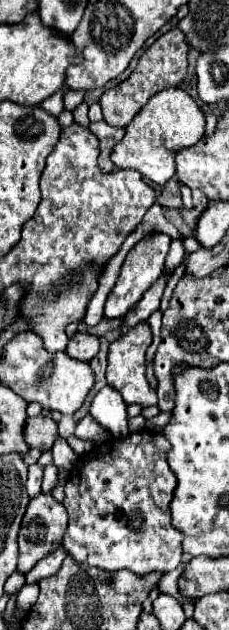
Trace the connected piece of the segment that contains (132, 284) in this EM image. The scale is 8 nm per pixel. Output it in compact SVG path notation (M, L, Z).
M152 232L148 234L144 240L140 240L126 256L124 264L122 264L122 270L120 270L120 276L114 284L114 288L110 290L108 298L106 298L106 306L104 306L104 316L106 318L122 318L130 308L136 306L136 302L142 298L142 294L154 284L154 280L162 274L164 270L164 260L166 260L166 254L168 254L168 248L170 248L170 242L172 238L168 234L162 234L162 232Z

